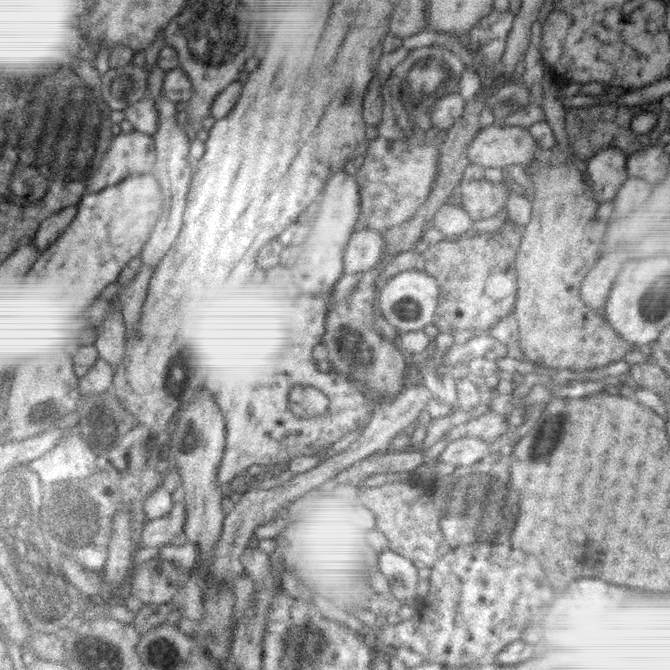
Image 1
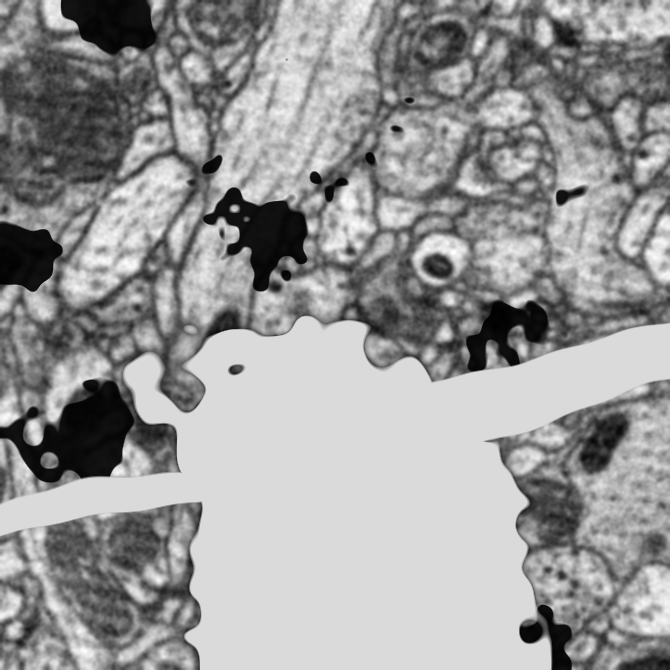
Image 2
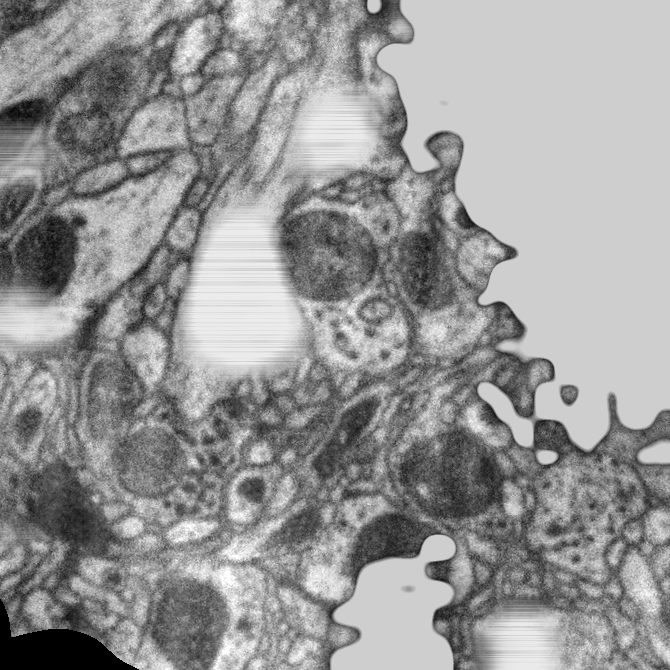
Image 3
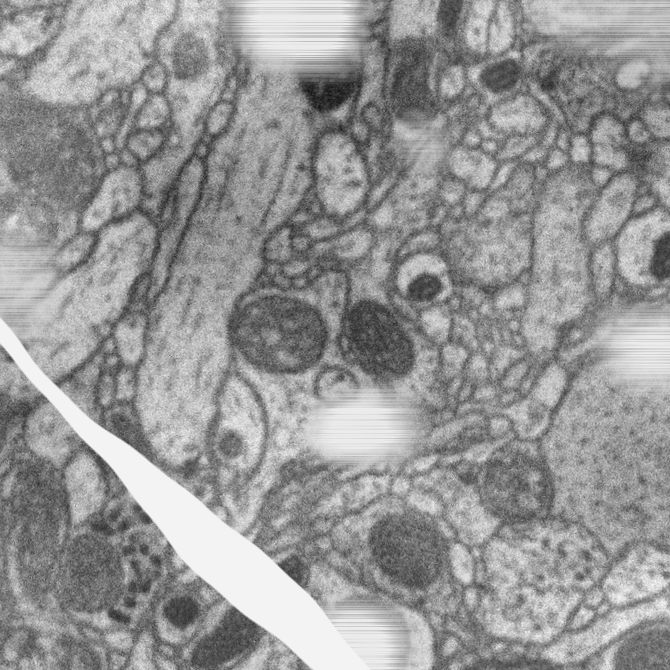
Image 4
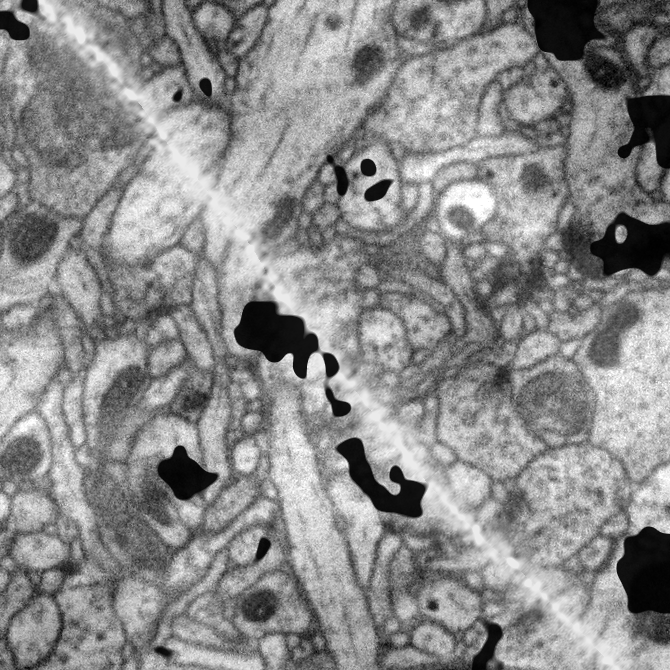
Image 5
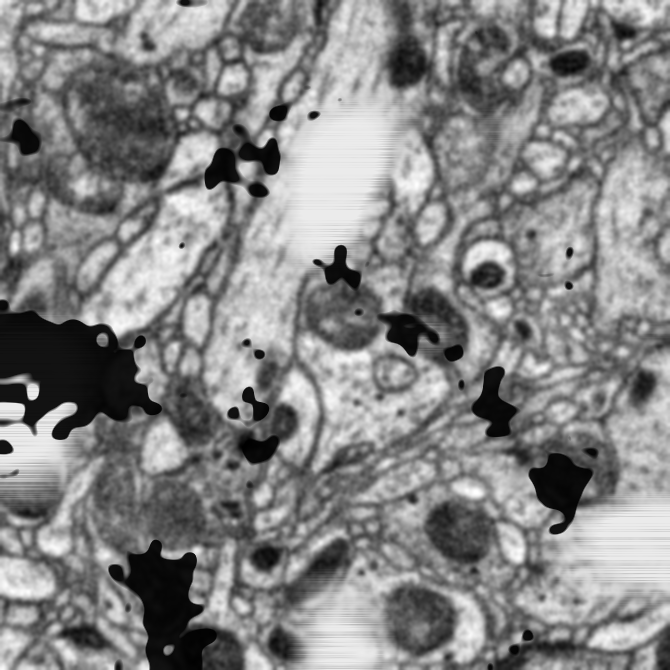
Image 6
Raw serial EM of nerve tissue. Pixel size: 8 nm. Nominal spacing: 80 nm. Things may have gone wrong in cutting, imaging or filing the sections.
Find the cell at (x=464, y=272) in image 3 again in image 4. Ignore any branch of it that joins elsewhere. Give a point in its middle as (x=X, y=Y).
(x=435, y=322)

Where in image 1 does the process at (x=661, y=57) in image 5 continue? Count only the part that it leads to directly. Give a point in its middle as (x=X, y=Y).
(x=651, y=164)

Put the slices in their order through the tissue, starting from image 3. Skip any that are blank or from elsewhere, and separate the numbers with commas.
3, 4, 6, 1, 2, 5

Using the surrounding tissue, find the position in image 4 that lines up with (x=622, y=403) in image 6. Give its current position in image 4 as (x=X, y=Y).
(x=556, y=418)

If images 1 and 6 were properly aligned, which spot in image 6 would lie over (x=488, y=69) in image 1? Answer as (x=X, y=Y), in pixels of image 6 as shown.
(x=546, y=29)

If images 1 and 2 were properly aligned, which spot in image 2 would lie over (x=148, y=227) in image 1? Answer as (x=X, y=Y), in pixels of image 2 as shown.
(x=174, y=208)

